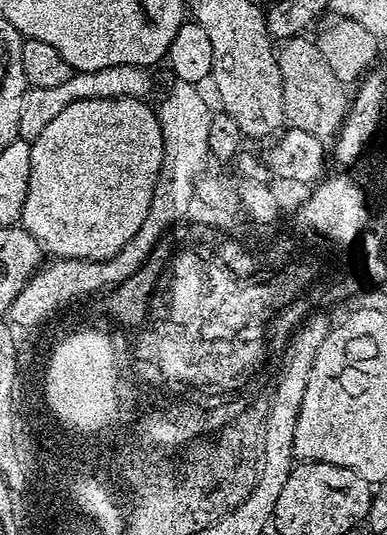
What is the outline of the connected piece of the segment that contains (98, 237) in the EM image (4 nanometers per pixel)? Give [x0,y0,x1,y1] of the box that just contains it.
[23,98,163,262]

